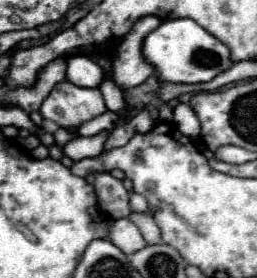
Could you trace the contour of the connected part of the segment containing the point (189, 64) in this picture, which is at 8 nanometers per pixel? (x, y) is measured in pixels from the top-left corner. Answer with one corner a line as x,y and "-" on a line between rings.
193,19
163,21
143,39
143,57
153,65
161,83
203,83
211,81
219,71
231,67
229,49
199,27

